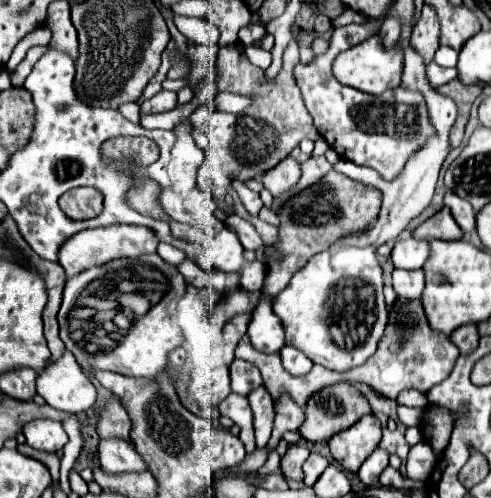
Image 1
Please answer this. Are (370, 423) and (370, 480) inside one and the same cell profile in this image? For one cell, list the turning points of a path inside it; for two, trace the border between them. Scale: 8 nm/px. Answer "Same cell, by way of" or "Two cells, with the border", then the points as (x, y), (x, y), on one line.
Two cells, with the border (354, 475), (358, 473), (361, 464), (363, 464), (363, 462), (365, 462), (365, 460), (379, 447)

